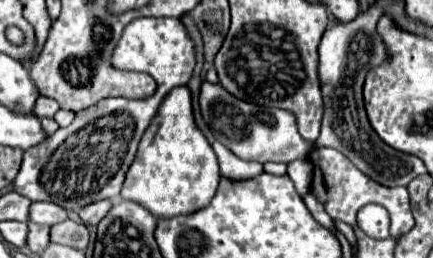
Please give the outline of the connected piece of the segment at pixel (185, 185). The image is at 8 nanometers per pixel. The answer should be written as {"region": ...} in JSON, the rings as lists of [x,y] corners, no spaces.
{"region":[[[179,86],[165,96],[145,130],[137,156],[125,174],[121,198],[141,204],[159,218],[193,214],[211,202],[219,176],[217,156],[193,120],[189,88]]]}

